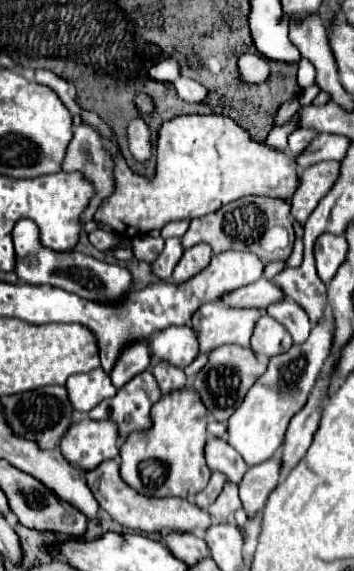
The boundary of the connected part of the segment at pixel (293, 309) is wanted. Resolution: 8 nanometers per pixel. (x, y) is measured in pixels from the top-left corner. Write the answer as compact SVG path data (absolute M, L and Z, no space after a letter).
M284 297L284 301L278 301L276 305L268 307L266 313L272 315L276 321L280 321L288 329L294 343L302 343L308 338L311 330L309 317L305 310L300 305L296 305L292 299Z

